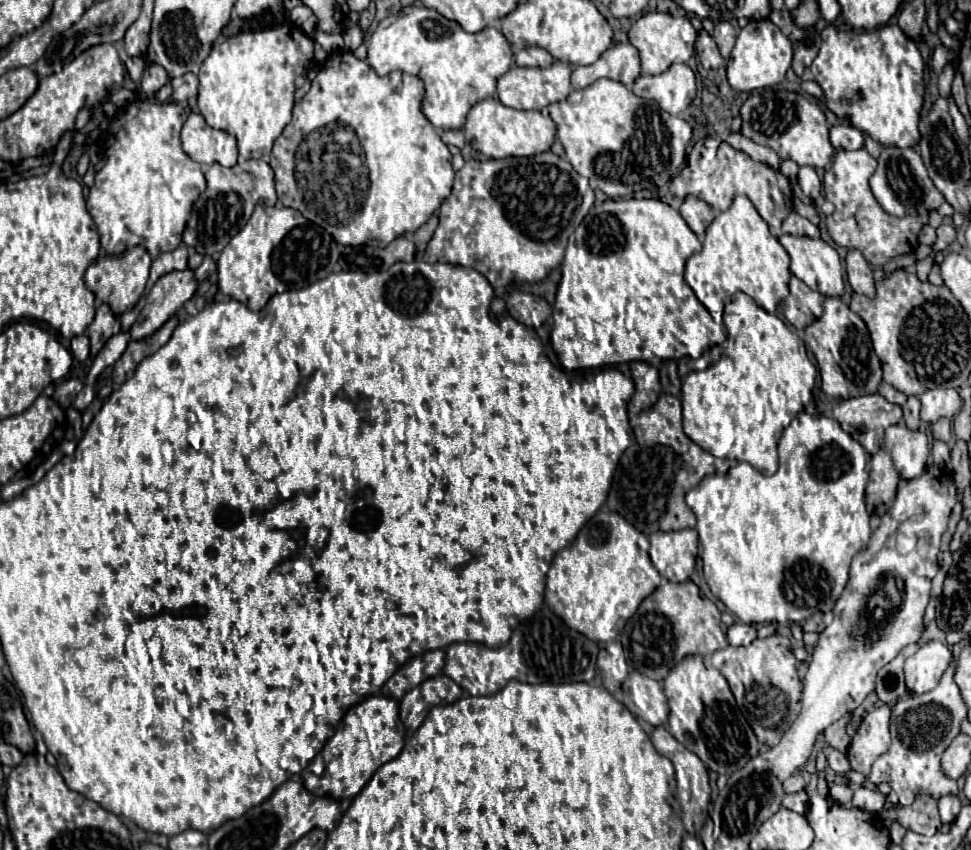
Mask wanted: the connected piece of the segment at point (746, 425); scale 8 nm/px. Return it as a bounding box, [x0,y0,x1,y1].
[683,292,803,475]

